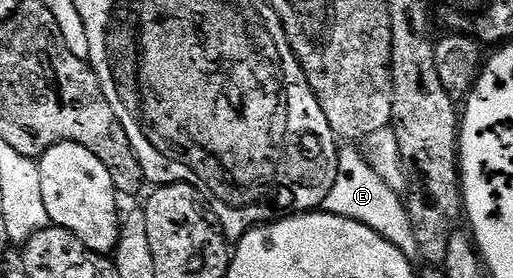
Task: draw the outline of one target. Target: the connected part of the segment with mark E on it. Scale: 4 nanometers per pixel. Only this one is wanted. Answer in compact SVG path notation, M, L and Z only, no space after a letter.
M349 143L337 154L337 174L335 187L327 191L324 212L346 217L352 221L371 227L387 243L399 247L403 255L410 259L420 258L419 243L415 239L415 227L411 227L411 219L406 202L398 190L392 189L383 178L371 167L368 157L356 144Z

